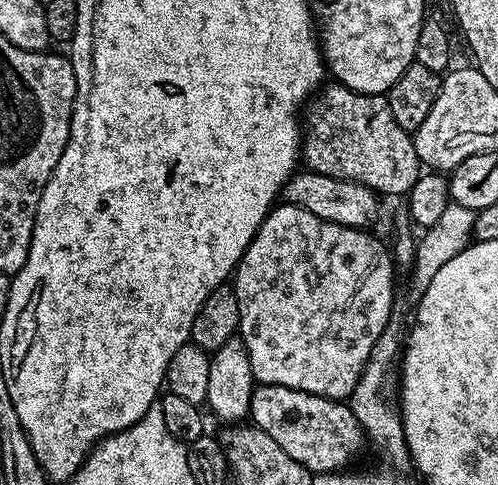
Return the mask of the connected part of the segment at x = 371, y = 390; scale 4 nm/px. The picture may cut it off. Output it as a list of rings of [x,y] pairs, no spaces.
[[[449,203],[445,212],[438,218],[437,224],[426,227],[422,231],[423,239],[418,239],[415,247],[415,261],[410,267],[411,287],[407,291],[400,293],[395,299],[395,305],[391,307],[391,319],[389,324],[385,324],[385,332],[377,336],[373,344],[373,352],[363,369],[363,375],[357,380],[349,399],[349,405],[353,416],[361,424],[366,441],[371,442],[383,453],[383,458],[387,462],[408,461],[407,441],[403,431],[402,417],[397,413],[396,407],[387,403],[387,366],[400,357],[405,345],[405,335],[409,330],[409,315],[414,311],[418,301],[423,297],[425,288],[437,276],[437,268],[445,264],[457,252],[461,252],[466,246],[470,246],[473,241],[471,229],[475,223],[476,211],[469,208],[461,208],[461,204]]]

